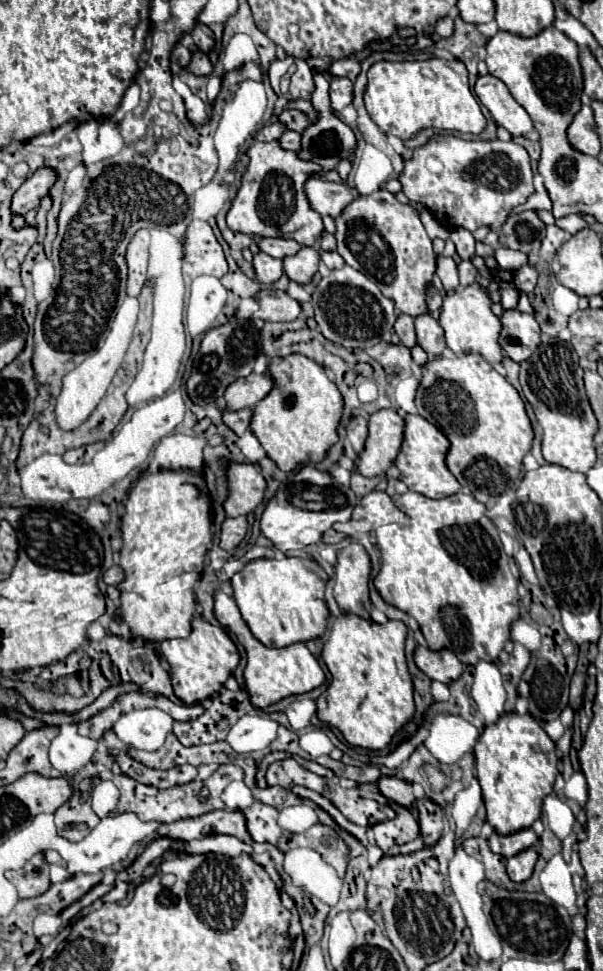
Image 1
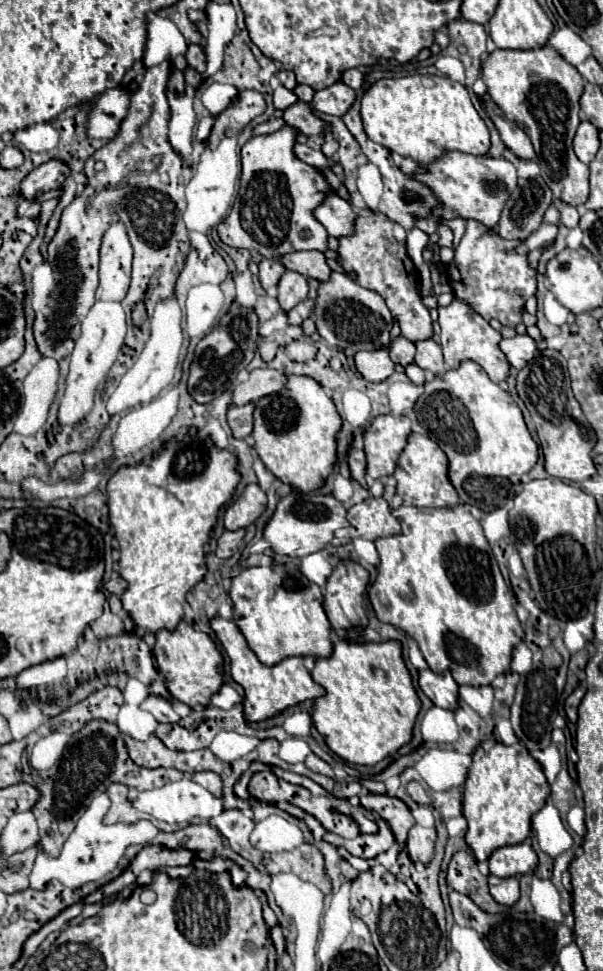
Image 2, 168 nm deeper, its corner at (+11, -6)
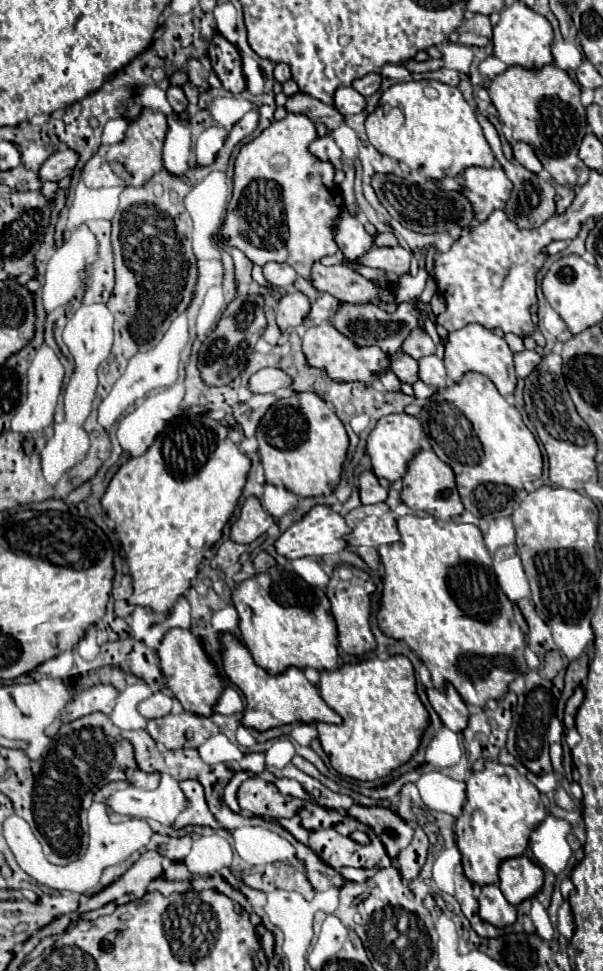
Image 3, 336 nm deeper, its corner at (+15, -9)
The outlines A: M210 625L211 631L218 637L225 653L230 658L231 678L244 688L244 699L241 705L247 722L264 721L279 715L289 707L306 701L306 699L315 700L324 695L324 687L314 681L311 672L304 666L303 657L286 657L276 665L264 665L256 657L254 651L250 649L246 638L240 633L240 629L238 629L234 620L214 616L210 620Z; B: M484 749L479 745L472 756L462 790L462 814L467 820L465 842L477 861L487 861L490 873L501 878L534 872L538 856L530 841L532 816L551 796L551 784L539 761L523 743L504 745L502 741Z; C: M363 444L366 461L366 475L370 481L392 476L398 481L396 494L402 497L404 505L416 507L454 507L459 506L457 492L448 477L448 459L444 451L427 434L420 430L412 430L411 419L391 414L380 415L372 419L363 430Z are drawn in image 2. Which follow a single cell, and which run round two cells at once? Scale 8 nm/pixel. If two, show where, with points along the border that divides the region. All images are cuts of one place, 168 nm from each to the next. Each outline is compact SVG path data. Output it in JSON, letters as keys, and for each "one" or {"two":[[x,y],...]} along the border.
{"A":"one","B":{"two":[[527,841],[499,846],[489,855],[487,860]]},"C":{"two":[[412,430],[408,434],[405,445],[398,455],[393,474]]}}

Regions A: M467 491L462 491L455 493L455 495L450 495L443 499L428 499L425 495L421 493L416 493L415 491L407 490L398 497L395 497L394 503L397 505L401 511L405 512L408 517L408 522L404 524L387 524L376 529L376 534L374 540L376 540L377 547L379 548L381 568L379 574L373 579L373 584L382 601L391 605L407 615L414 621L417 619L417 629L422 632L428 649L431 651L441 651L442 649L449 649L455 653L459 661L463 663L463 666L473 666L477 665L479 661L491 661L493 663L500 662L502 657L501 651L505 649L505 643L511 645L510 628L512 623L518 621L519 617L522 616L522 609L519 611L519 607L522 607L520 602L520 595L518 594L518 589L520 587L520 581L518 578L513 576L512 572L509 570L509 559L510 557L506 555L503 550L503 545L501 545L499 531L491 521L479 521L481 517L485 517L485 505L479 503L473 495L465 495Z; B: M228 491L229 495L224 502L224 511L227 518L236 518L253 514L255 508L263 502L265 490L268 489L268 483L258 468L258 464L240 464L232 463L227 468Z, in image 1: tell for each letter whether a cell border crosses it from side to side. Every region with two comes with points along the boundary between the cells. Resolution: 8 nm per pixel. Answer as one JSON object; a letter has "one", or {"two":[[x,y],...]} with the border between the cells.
{"A":"one","B":"one"}

